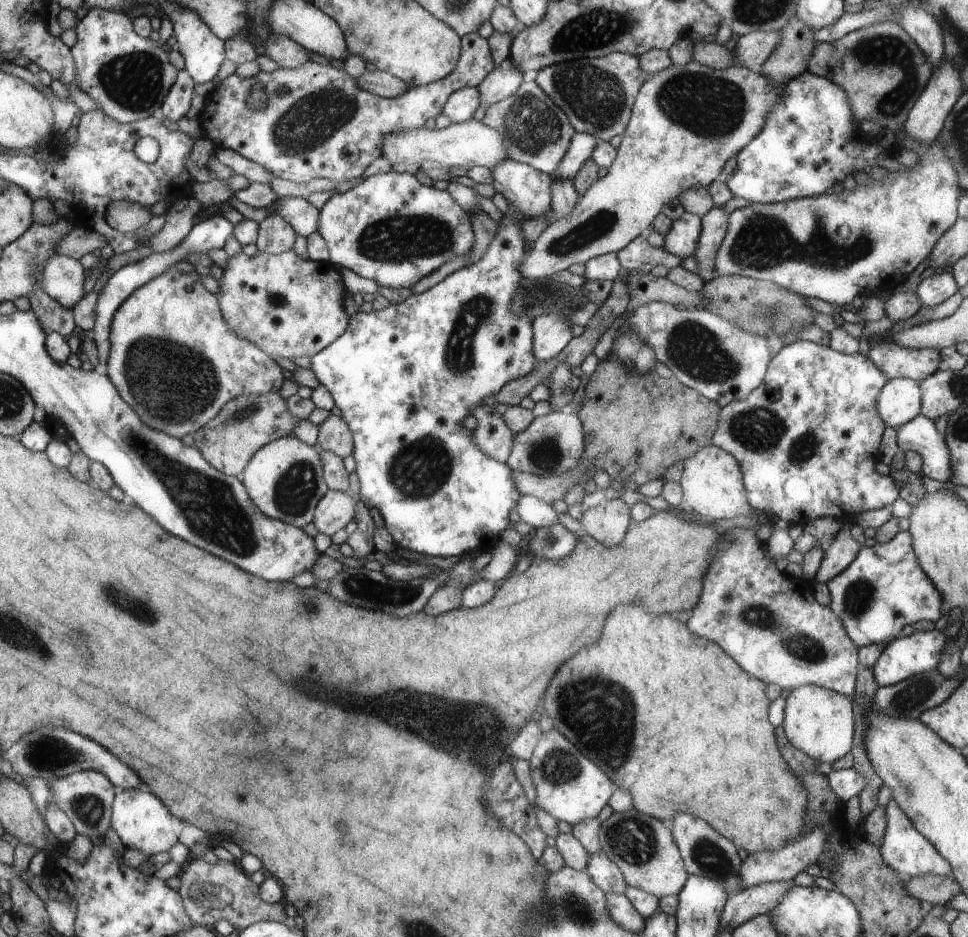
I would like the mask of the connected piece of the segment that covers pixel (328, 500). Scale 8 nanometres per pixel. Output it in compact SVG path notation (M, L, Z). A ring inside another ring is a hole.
M329 489L328 493L316 506L314 526L318 533L334 535L344 529L355 516L357 496Z

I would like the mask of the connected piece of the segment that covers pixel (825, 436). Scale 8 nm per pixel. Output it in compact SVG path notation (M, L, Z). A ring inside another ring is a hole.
M797 341L790 345L785 345L775 358L772 358L767 377L763 383L747 398L732 402L724 406L719 414L718 429L715 431L715 437L712 438L712 445L727 451L740 466L743 475L743 486L746 490L747 502L751 508L757 508L768 512L775 520L784 520L790 526L796 526L799 522L804 524L806 521L812 521L821 517L836 518L836 520L853 521L861 513L868 513L870 510L879 510L888 507L896 498L898 498L898 488L892 480L892 476L882 476L876 471L876 454L878 446L882 440L882 434L886 426L880 419L878 412L879 393L887 385L886 375L871 362L866 355L859 353L854 355L844 355L834 351L830 347L824 347L811 341Z

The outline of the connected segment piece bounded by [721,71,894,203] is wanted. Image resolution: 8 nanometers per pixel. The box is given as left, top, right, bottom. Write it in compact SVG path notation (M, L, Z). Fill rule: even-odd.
M805 71L785 84L781 96L768 112L763 129L740 150L736 170L728 180L725 180L725 175L721 180L727 184L733 197L742 197L751 203L780 203L823 194L832 189L836 182L843 182L846 176L854 177L856 171L867 172L870 168L878 168L879 158L894 159L894 150L883 148L877 140L864 142L856 139L855 127L858 123L851 114L844 90L830 79Z

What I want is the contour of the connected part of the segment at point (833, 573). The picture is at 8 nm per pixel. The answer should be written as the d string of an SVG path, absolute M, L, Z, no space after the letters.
M842 530L830 547L824 550L821 566L815 575L816 581L828 583L845 572L858 555L860 547L862 544L852 538L850 531Z

